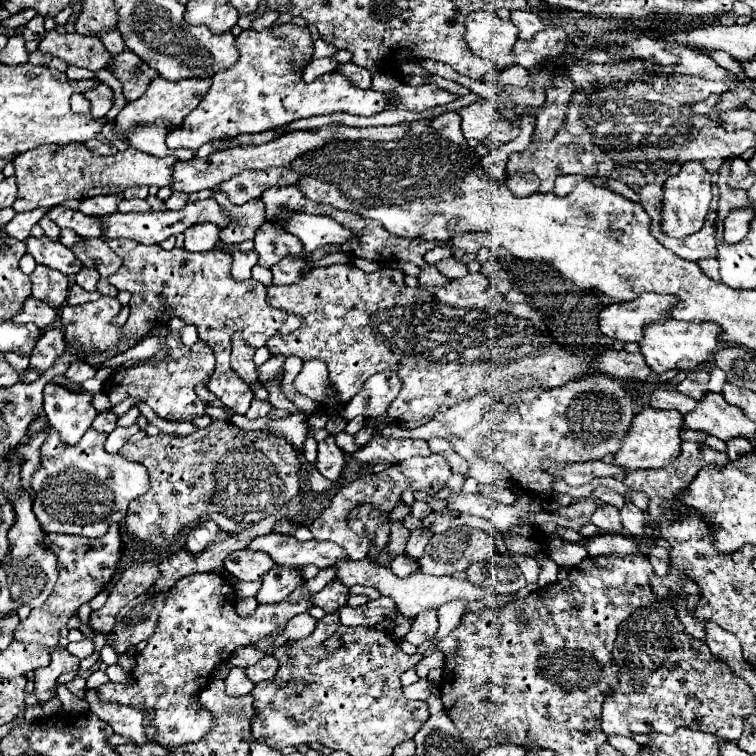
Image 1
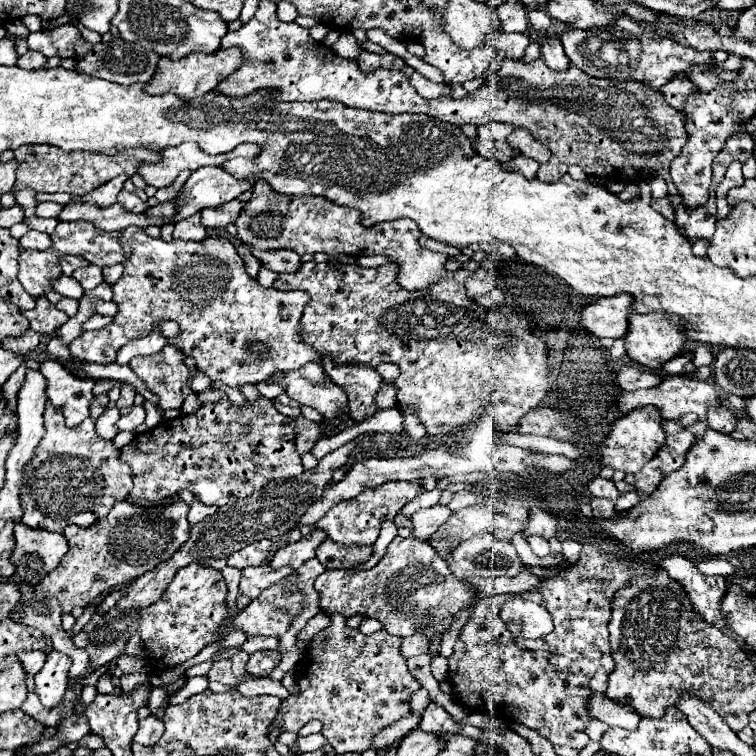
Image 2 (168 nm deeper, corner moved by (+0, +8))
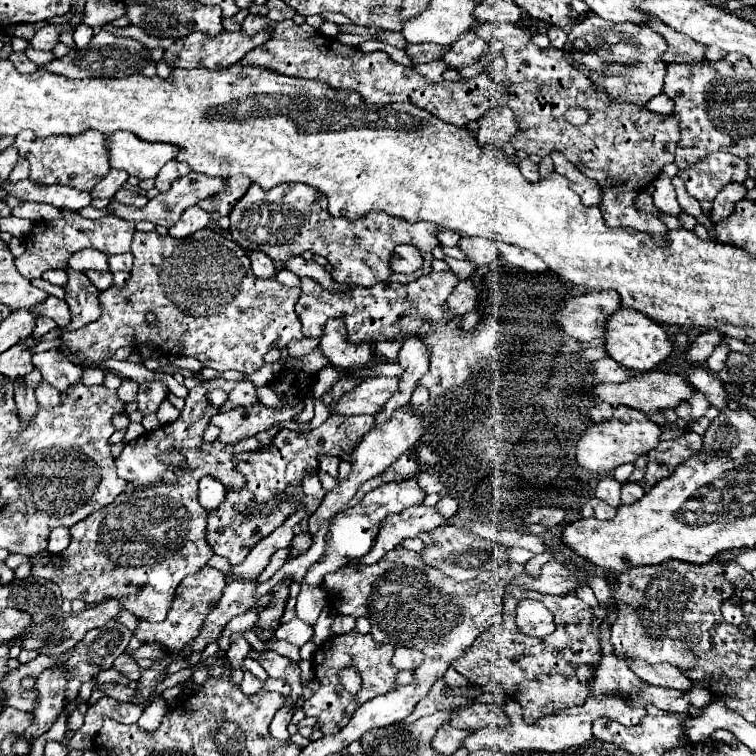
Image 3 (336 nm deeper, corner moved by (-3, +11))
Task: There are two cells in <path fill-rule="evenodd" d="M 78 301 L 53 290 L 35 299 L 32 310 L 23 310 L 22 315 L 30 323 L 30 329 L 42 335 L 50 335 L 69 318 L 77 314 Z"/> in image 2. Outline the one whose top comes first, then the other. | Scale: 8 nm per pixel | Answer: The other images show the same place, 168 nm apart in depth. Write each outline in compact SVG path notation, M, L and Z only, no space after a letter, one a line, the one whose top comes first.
M55 290L45 293L45 298L49 300L49 302L52 302L57 310L64 312L65 316L73 318L73 316L77 314L78 301L76 301L76 299L67 297Z
M45 296L35 299L35 306L32 310L23 310L22 315L30 323L30 329L39 332L42 335L50 335L60 326L69 320L64 312L57 310L52 302L49 302Z

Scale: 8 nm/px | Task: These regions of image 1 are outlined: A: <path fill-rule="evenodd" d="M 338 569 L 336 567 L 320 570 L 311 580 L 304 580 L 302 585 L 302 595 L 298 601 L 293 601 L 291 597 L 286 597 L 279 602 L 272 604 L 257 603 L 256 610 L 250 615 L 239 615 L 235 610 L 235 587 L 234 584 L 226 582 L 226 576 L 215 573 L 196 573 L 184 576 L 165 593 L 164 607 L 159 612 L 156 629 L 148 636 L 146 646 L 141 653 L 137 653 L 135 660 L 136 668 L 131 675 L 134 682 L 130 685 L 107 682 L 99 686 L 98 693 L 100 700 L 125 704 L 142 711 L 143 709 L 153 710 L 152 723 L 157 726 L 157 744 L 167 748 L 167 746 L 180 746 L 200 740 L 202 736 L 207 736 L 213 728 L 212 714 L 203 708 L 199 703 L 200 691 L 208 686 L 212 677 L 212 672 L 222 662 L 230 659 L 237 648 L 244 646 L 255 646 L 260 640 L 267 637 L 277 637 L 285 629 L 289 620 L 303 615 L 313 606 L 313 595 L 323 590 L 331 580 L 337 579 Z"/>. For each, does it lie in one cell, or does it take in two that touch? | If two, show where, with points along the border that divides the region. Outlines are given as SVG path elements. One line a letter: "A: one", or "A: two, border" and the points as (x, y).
A: one

